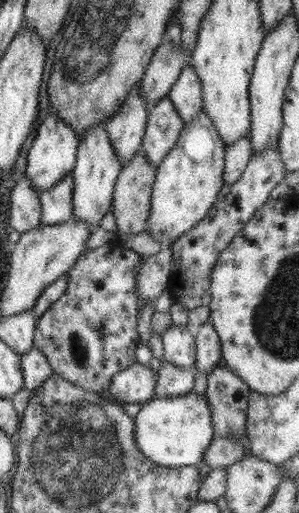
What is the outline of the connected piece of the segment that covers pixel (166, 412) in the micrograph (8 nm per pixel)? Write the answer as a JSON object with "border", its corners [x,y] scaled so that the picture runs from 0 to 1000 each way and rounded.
{"border":[[[649,762],[492,782],[445,813],[462,877],[502,901],[548,910],[662,908],[712,858],[712,825],[696,780]]]}

